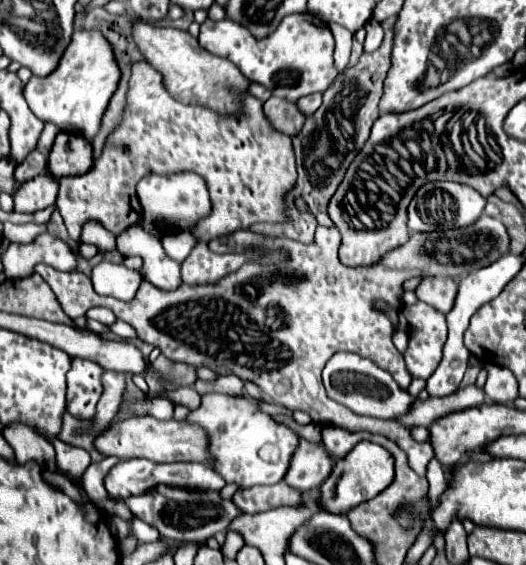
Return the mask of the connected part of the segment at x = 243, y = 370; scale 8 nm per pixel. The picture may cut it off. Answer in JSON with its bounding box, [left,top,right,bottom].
[35,213,509,477]

